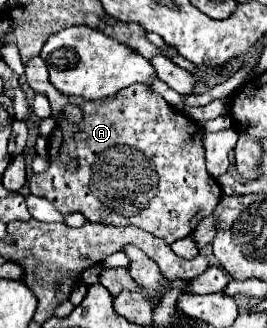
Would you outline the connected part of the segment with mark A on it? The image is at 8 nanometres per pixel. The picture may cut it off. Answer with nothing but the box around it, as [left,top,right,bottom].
[26,57,222,245]

